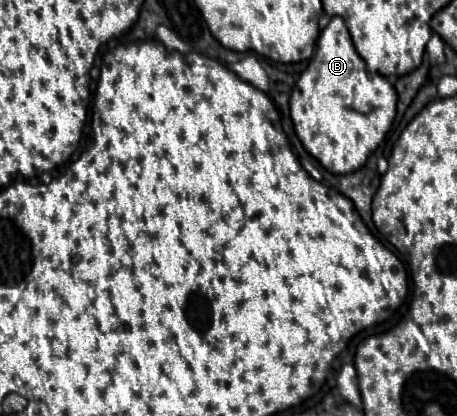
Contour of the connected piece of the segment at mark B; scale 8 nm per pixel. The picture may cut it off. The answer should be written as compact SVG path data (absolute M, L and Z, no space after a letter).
M333 17L317 39L317 51L291 93L291 119L303 147L331 173L357 171L389 131L397 93L377 71L369 71L357 55L341 17Z

